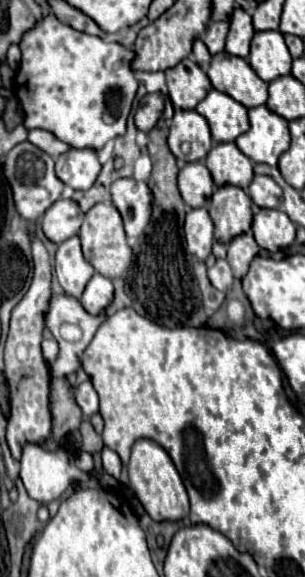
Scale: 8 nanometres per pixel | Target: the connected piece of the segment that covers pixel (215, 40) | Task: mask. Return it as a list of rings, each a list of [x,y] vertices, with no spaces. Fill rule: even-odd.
[[[209,22],[203,34],[203,42],[207,44],[211,56],[215,56],[217,52],[223,52],[227,30],[229,30],[229,22]]]

